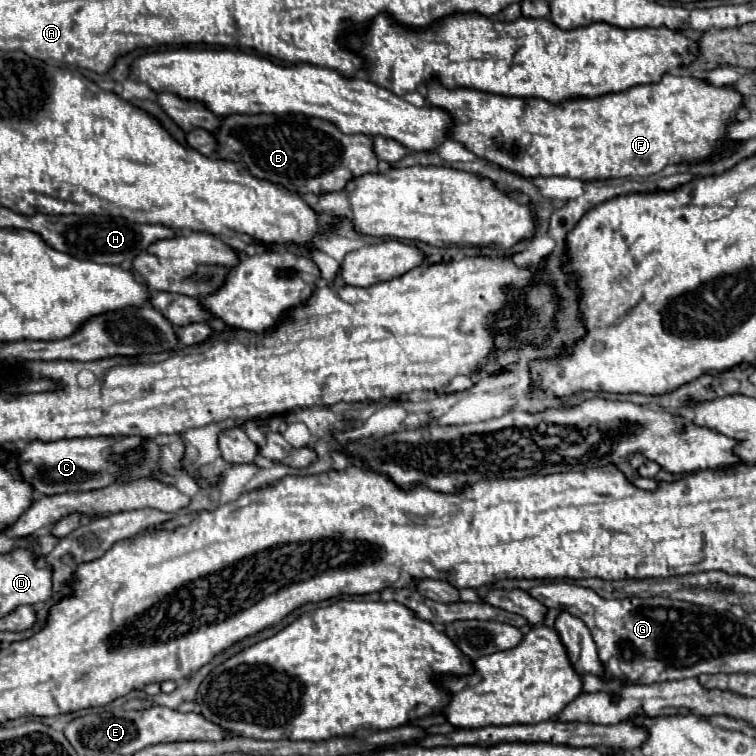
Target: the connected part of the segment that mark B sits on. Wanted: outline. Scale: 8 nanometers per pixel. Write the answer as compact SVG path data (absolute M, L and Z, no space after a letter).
M234 114L222 118L222 128L216 134L218 156L232 162L248 164L256 178L278 182L292 192L328 194L342 190L350 180L378 172L372 138L366 134L344 134L332 122L308 118L302 114Z

